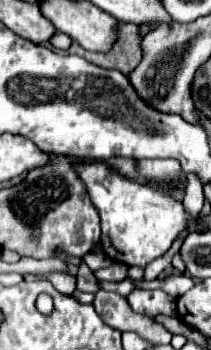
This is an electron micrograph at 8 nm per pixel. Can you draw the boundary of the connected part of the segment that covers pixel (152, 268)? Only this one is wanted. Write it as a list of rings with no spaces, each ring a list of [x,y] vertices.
[[[182,231],[180,235],[178,235],[178,239],[174,241],[174,245],[162,255],[162,257],[158,257],[158,259],[154,259],[152,263],[148,263],[146,267],[144,267],[144,271],[146,271],[146,275],[144,275],[144,279],[146,281],[150,281],[150,279],[156,279],[166,267],[170,267],[170,263],[172,263],[172,257],[180,251],[180,243],[184,241],[184,237],[186,237],[186,233],[188,231]]]

